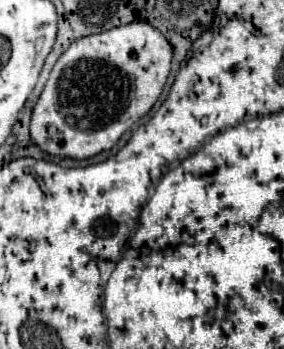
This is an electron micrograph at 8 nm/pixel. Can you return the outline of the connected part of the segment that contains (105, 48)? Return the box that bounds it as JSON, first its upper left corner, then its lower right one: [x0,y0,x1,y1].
[30,21,172,159]

